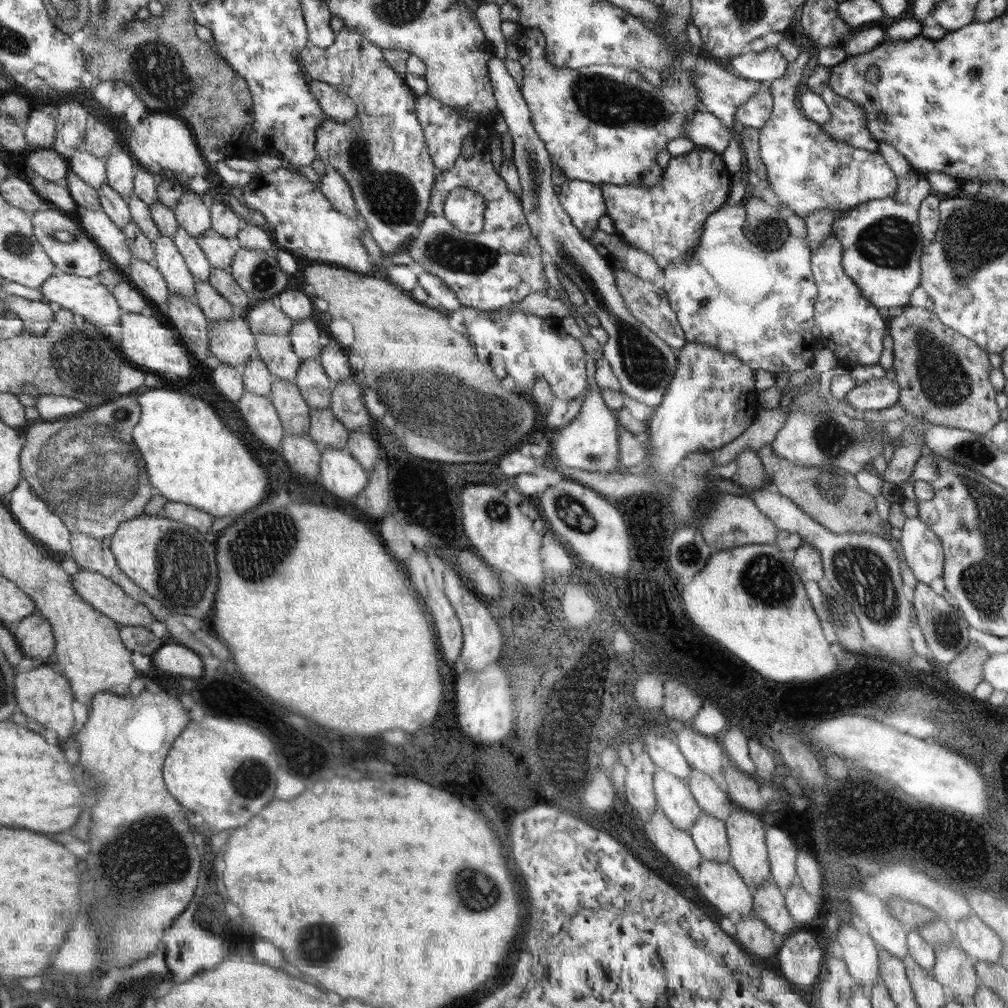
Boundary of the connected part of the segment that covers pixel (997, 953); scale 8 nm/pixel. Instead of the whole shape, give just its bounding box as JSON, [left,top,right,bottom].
[957,915,1004,962]

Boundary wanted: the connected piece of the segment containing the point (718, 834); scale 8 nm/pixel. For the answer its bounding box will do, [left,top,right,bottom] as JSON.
[689,812,731,862]

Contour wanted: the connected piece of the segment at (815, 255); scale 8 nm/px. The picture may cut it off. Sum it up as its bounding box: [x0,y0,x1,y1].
[812,232,888,368]

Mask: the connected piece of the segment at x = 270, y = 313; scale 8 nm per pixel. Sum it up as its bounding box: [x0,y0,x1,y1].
[243,300,293,336]

